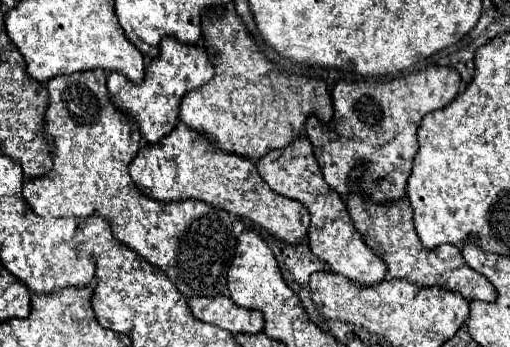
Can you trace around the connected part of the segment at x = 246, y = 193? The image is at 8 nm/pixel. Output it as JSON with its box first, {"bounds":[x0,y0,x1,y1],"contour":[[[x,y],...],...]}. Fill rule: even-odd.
{"bounds":[128,121,310,247],"contour":[[[182,121],[158,145],[150,145],[146,151],[142,149],[130,163],[128,171],[138,191],[154,201],[200,199],[212,207],[224,209],[248,219],[254,225],[260,225],[274,239],[292,247],[300,245],[308,235],[310,215],[302,203],[286,199],[278,193],[274,195],[252,161],[214,149],[204,137],[200,137],[200,133],[194,133]]]}

